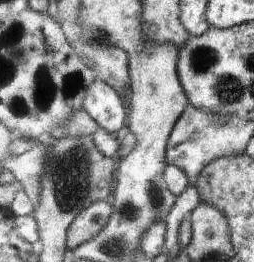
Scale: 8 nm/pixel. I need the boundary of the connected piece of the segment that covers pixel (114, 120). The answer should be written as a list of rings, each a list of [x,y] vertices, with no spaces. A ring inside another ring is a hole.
[[[95,78],[87,88],[82,107],[108,133],[116,135],[127,124],[120,95],[105,81]]]

